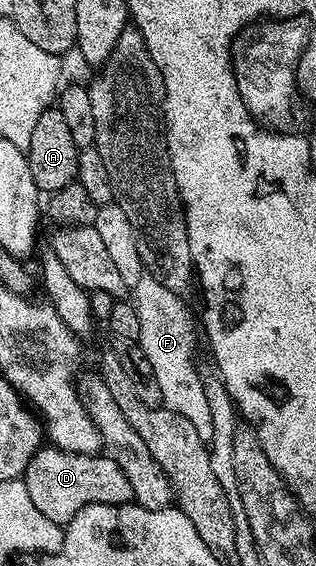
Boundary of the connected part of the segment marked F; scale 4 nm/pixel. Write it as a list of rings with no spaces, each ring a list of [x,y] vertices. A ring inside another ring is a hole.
[[[144,275],[133,286],[133,304],[137,320],[141,322],[141,335],[138,343],[157,375],[157,387],[161,387],[162,406],[179,415],[185,415],[203,441],[210,442],[213,423],[209,415],[209,399],[205,399],[205,387],[195,365],[195,333],[191,330],[191,317],[187,314],[184,298],[174,293],[154,275]],[[135,293],[135,297],[134,297]]]

